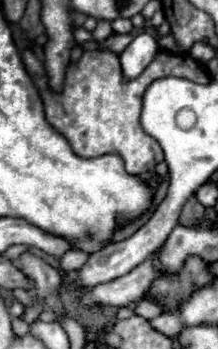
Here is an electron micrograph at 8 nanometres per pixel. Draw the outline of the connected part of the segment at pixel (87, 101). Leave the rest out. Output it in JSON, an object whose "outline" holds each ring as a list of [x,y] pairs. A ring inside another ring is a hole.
{"outline":[[[24,51],[24,63],[30,73],[36,75],[36,83],[40,87],[40,95],[44,99],[46,119],[48,123],[64,135],[76,155],[80,157],[100,157],[100,155],[120,155],[124,159],[126,171],[130,175],[140,175],[152,171],[153,166],[164,161],[162,149],[140,125],[142,97],[148,85],[162,77],[184,77],[194,83],[202,83],[202,65],[190,55],[170,55],[166,51],[158,51],[154,61],[144,69],[142,77],[124,83],[118,55],[110,51],[84,51],[82,59],[72,63],[66,73],[66,85],[62,93],[52,93],[48,89],[48,79],[42,69],[42,63],[34,57],[32,51]],[[172,59],[172,61],[170,61]],[[172,63],[172,71],[170,71]],[[94,69],[94,77],[92,77]]]}

